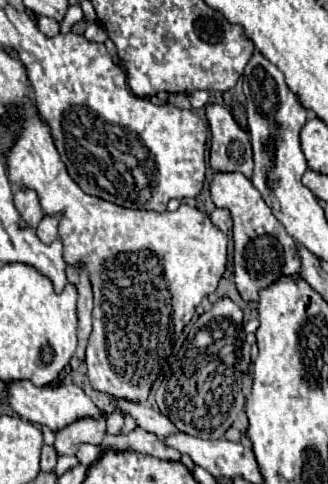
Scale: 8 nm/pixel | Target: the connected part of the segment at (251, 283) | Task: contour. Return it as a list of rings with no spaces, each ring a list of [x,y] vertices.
[[[216,173],[210,195],[216,207],[230,211],[234,233],[234,283],[242,299],[258,301],[258,293],[266,289],[266,285],[272,285],[284,275],[300,275],[302,263],[298,261],[298,241],[294,241],[272,215],[250,179],[242,173]]]

